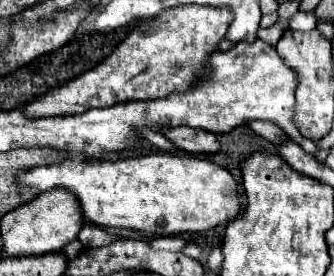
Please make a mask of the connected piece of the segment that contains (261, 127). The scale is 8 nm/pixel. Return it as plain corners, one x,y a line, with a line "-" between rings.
257,120
248,122
248,126
256,134
264,137
276,146
286,140
286,134
284,131
272,122

